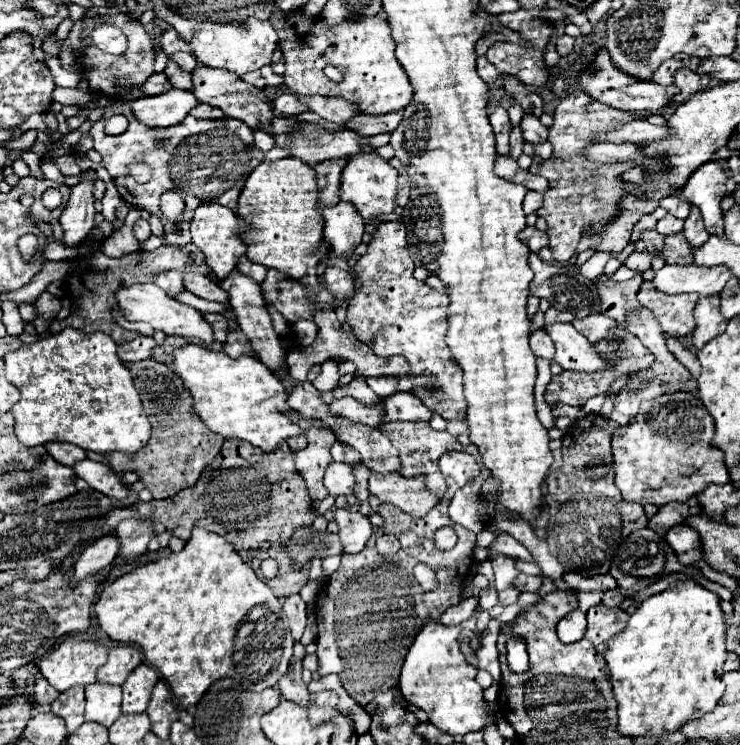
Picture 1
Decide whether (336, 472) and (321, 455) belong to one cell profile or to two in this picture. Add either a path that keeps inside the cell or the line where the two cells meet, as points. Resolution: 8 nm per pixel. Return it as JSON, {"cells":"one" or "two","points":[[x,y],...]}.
{"cells":"two","points":[[329,496],[329,492],[327,491],[327,488],[324,486],[323,479],[327,467],[334,460]]}

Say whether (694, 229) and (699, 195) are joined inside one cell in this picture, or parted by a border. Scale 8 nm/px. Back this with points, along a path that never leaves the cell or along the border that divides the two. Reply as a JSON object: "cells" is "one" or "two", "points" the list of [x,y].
{"cells":"two","points":[[692,206],[696,205],[696,208],[699,208],[699,211],[701,212],[701,215],[704,219],[705,229],[710,234]]}

